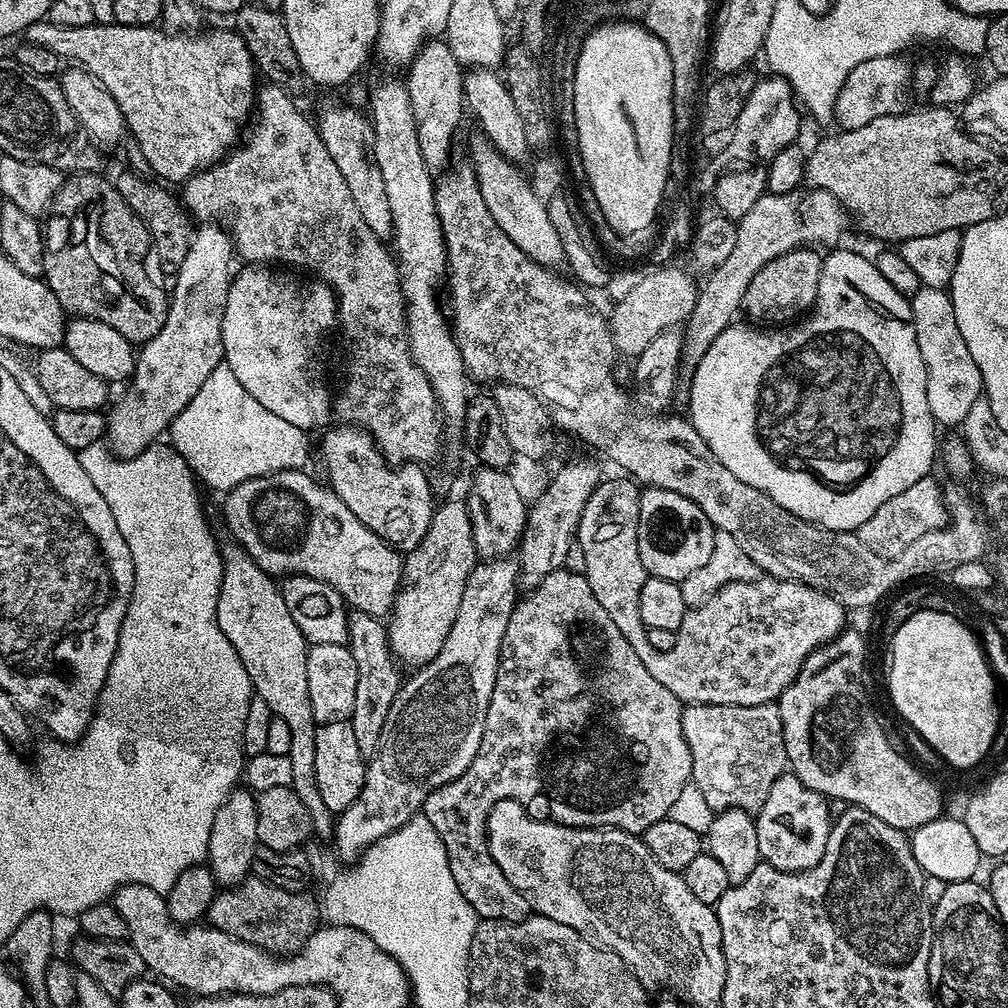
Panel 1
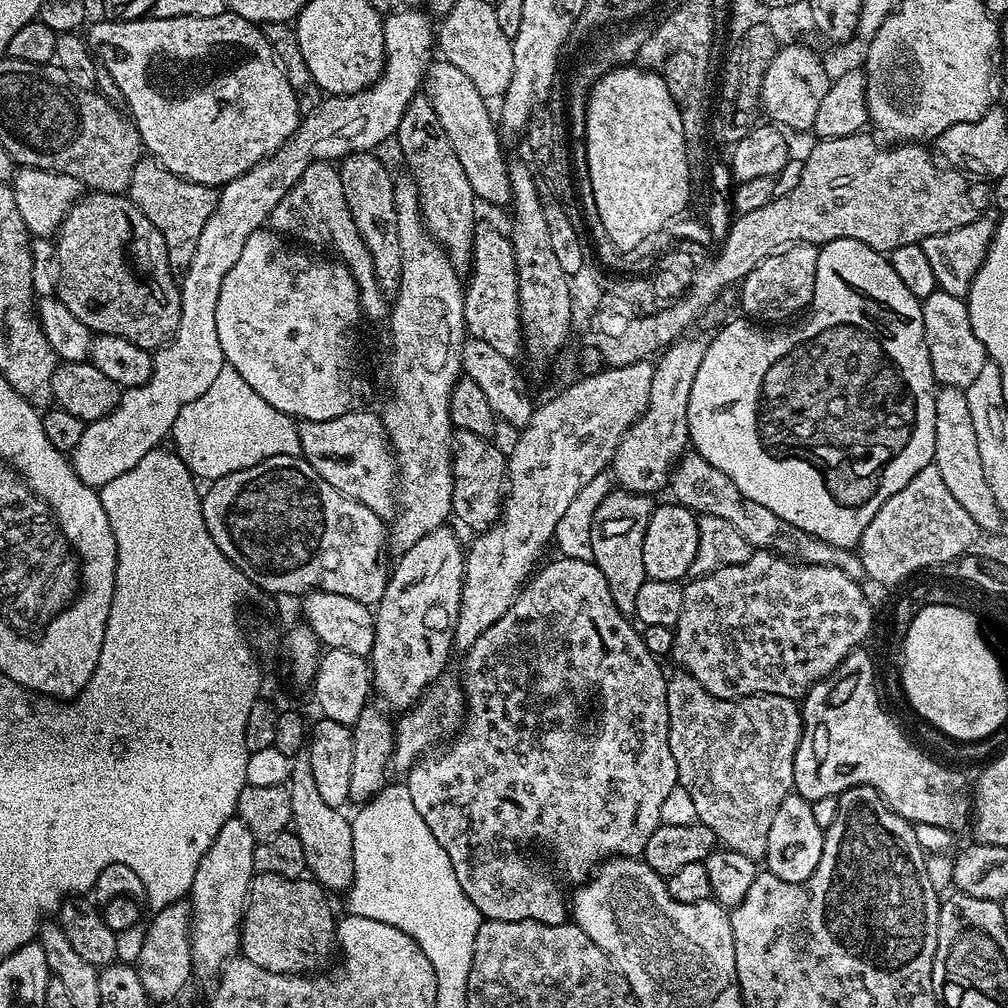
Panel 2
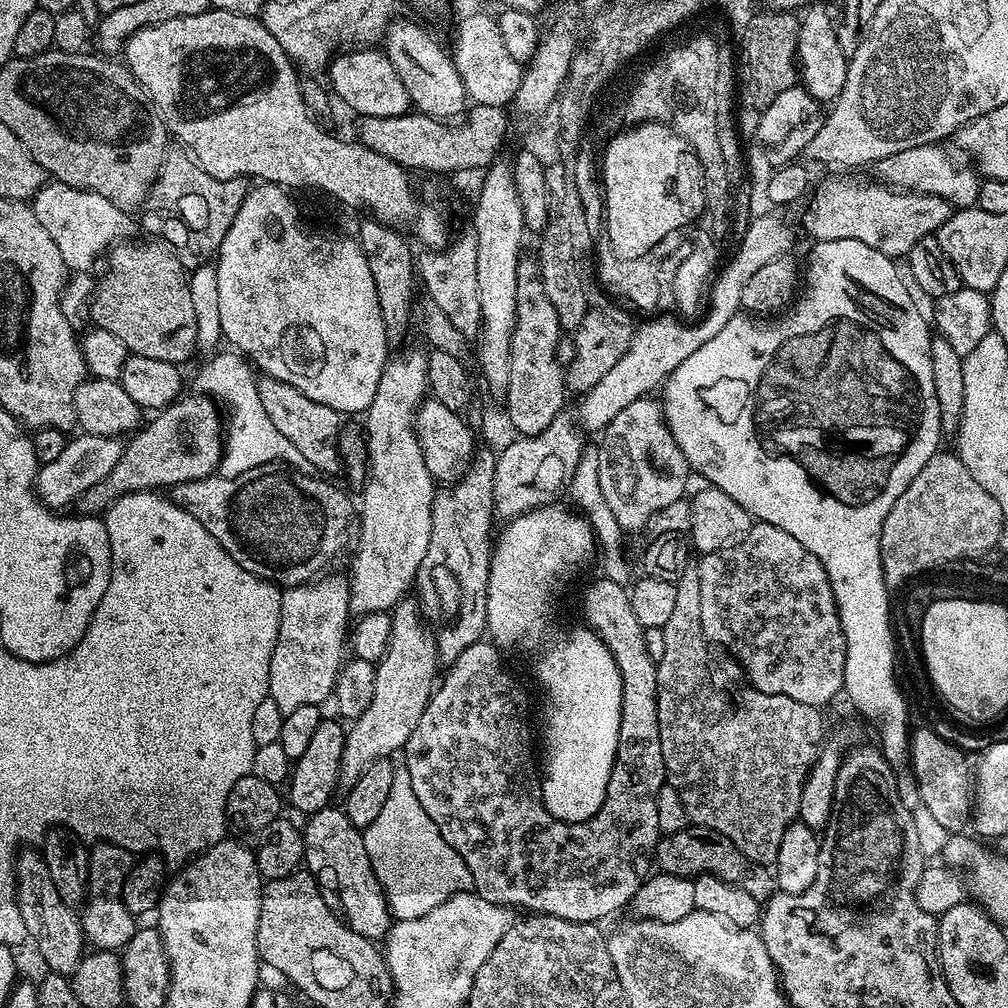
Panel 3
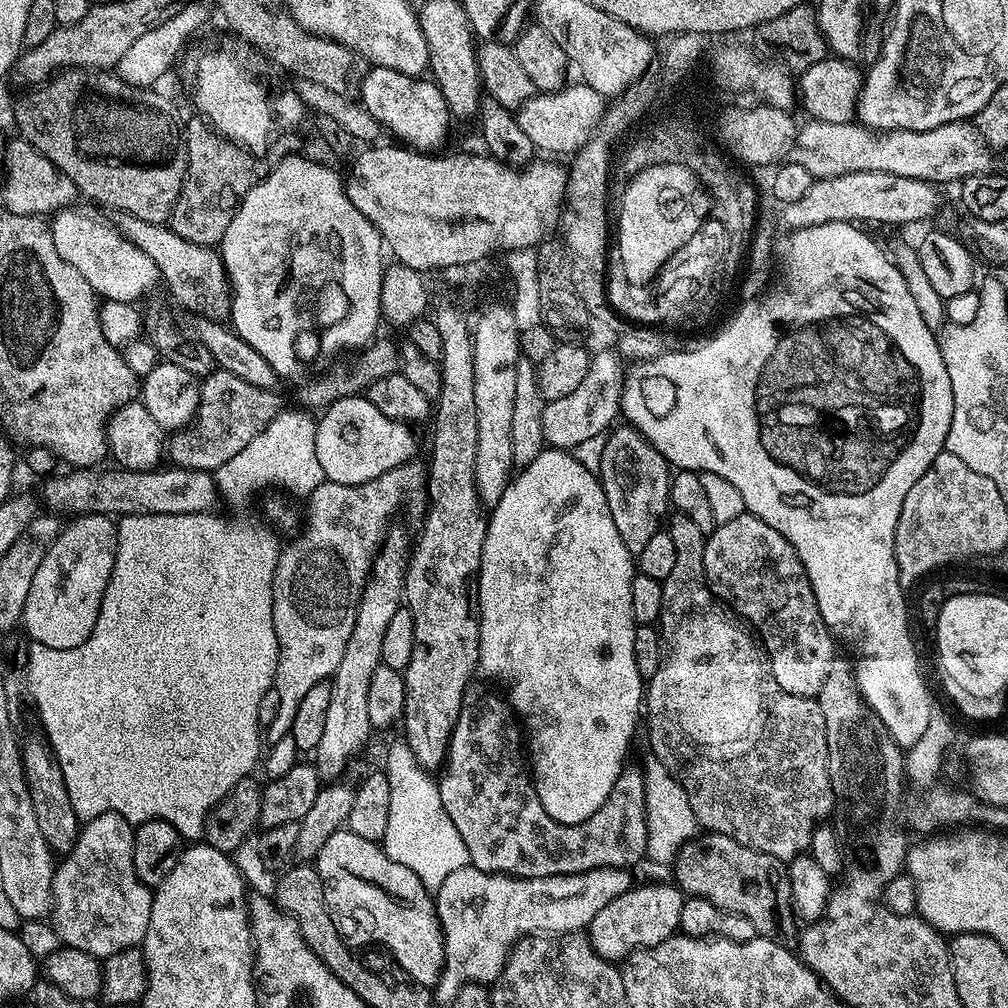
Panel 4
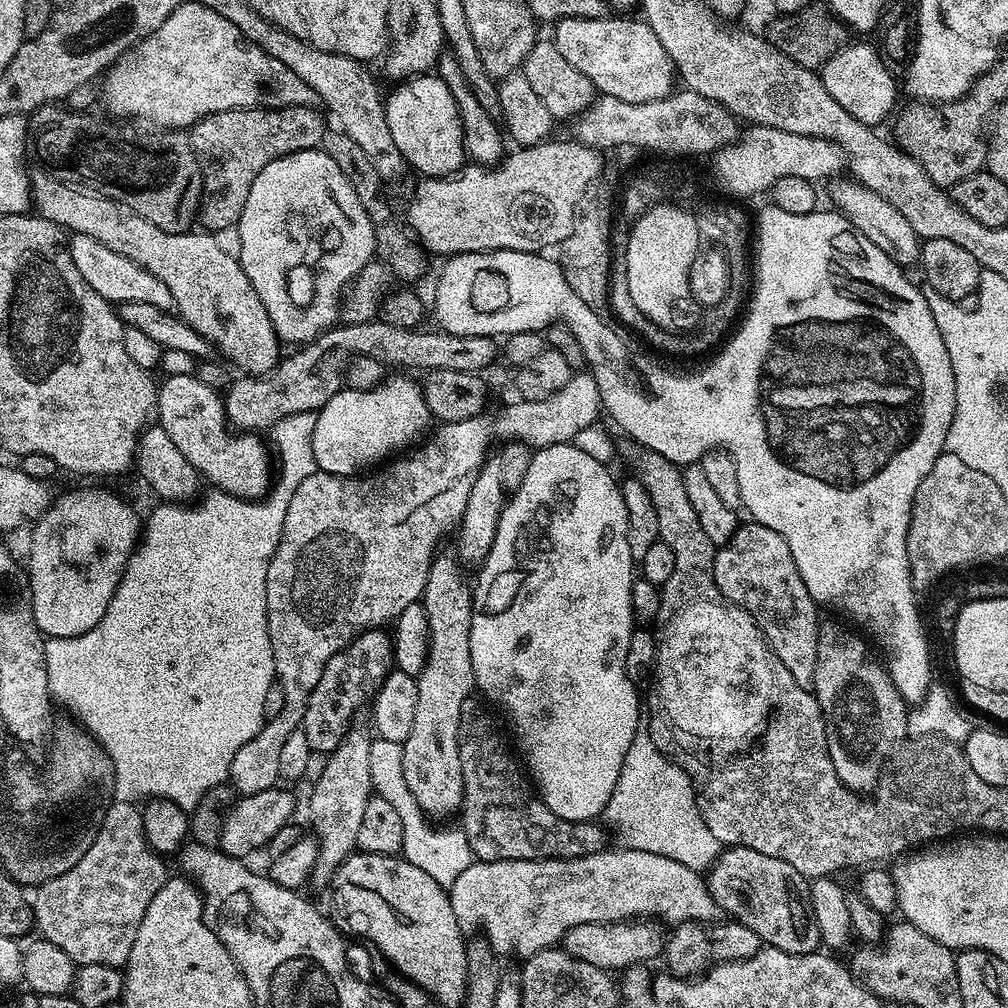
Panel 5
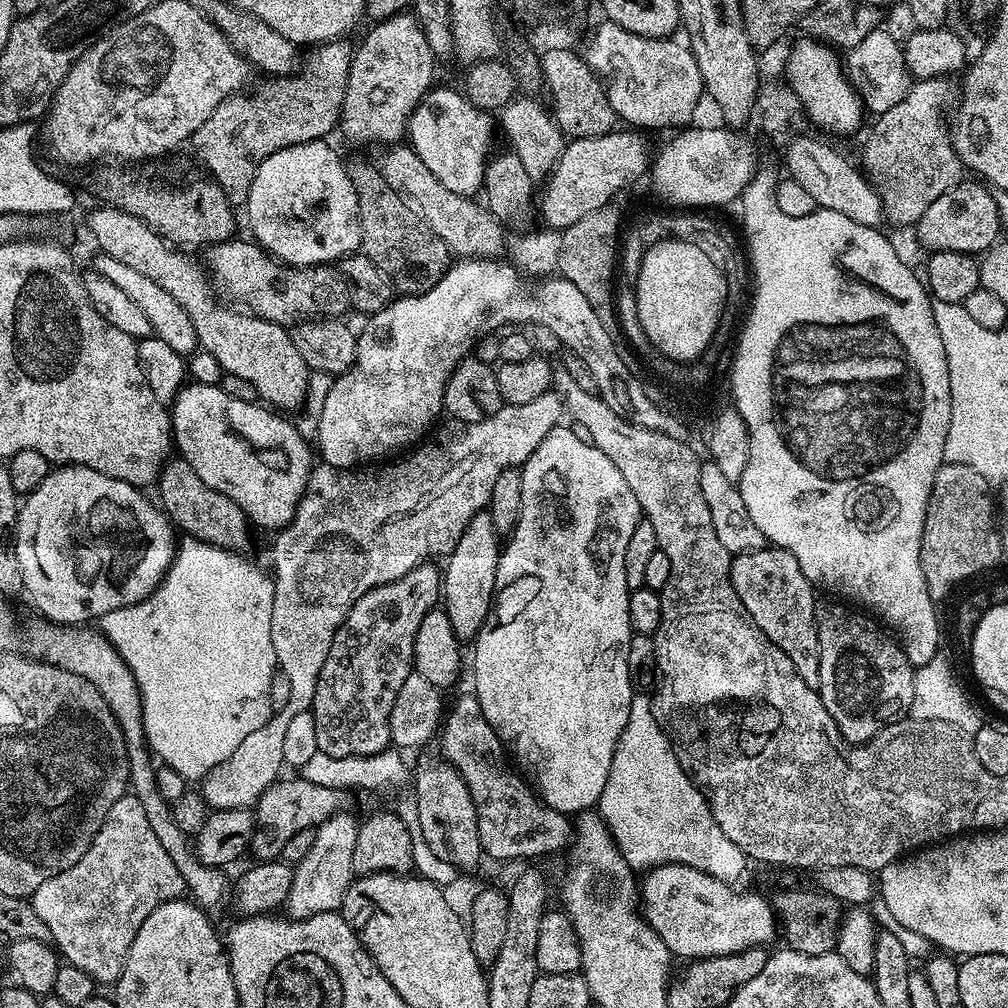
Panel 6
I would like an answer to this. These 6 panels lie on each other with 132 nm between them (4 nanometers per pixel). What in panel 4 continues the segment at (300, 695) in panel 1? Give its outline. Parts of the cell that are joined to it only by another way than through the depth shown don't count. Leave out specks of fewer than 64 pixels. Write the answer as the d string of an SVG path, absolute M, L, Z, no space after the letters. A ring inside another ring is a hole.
M347 830L330 834L314 867L325 886L328 911L341 929L352 928L352 936L360 944L377 940L382 947L389 948L395 964L418 983L434 986L440 981L444 935L436 918L436 901L412 870L394 862L377 841L358 838L358 834Z

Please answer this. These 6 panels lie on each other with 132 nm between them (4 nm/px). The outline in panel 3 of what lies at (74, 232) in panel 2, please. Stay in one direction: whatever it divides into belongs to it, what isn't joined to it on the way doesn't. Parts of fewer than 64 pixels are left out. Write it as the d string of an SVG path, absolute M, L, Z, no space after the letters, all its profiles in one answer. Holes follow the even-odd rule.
M117 243L107 253L108 269L95 281L95 292L90 301L91 323L102 330L110 330L114 338L122 338L131 355L183 365L183 360L190 359L198 349L198 318L194 314L194 298L190 294L184 263L171 247L132 243Z

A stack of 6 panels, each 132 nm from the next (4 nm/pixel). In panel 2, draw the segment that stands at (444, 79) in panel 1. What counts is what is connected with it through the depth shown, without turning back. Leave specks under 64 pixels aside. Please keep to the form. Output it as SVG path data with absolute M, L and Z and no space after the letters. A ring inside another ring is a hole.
M417 94L408 103L394 140L395 143L400 143L400 152L408 163L407 175L416 183L420 195L420 213L424 215L424 225L428 227L428 233L440 243L456 271L460 274L467 273L472 266L472 239L478 227L478 201L470 186L470 178L466 178L466 170L462 170L462 162L458 162L458 154L454 154L454 146L450 146L450 138L446 138L446 130L442 130L438 114L434 112L434 106L428 101L427 95Z

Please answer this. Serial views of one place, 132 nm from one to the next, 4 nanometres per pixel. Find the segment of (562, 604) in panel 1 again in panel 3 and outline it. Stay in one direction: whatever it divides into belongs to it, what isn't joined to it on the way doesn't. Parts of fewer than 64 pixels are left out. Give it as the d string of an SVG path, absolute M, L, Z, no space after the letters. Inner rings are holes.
M599 578L584 592L584 620L583 623L592 631L598 633L607 648L612 651L614 662L618 666L620 676L624 680L624 693L622 694L622 722L620 723L620 737L616 747L616 761L610 774L610 782L606 786L606 798L598 810L588 820L583 820L577 824L567 824L561 820L556 820L550 810L546 810L544 800L540 797L540 780L538 779L538 764L532 761L532 728L528 725L528 700L524 697L524 692L520 689L520 684L508 673L508 668L504 665L501 649L487 639L481 638L450 665L447 665L442 679L435 685L432 696L428 700L426 710L422 710L422 719L418 721L418 727L414 734L406 742L402 749L403 767L407 768L410 774L410 786L414 786L414 795L418 797L418 802L422 802L422 810L430 814L430 822L438 826L442 838L453 850L466 862L466 870L470 870L472 875L472 888L479 896L486 898L492 904L507 904L513 909L529 908L527 911L532 914L543 914L546 916L557 916L570 922L582 922L583 924L594 924L604 922L611 912L616 912L619 908L627 909L631 905L634 894L644 885L645 880L650 875L650 865L654 860L656 844L661 838L660 827L658 826L658 794L661 788L665 787L666 777L664 775L664 763L662 762L662 738L658 730L658 678L656 677L657 661L646 654L646 638L644 628L638 622L638 617L634 615L634 610L630 606L628 597L629 589L618 582L607 578Z

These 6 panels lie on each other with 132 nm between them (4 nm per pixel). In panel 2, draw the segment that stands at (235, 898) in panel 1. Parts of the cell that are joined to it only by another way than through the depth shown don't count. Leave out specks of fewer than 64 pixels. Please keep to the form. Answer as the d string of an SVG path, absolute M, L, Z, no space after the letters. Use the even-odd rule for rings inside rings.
M265 872L253 875L248 903L240 920L240 952L254 966L274 974L298 976L309 971L312 948L320 948L324 940L333 939L337 917L328 905L329 893L315 879L291 880Z

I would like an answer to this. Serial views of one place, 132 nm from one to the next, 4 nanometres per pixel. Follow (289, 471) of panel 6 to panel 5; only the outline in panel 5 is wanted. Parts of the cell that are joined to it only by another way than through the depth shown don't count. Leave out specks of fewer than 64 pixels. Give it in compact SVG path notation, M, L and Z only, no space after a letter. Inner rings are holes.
M194 374L182 375L182 376L170 376L163 381L165 384L161 383L158 388L158 395L156 397L156 406L154 409L155 415L158 417L158 427L162 430L166 430L166 434L170 434L170 439L174 441L174 446L178 446L178 450L182 450L182 455L185 456L186 462L190 462L190 466L194 466L196 471L200 473L201 477L205 481L208 480L215 486L219 491L229 492L232 496L243 496L245 498L256 498L261 494L267 493L270 487L270 477L273 475L274 468L268 465L268 456L270 460L270 448L267 443L264 444L259 439L261 438L256 434L233 434L230 431L230 425L224 415L224 401L222 399L221 393L212 387L206 386L204 382L198 379Z

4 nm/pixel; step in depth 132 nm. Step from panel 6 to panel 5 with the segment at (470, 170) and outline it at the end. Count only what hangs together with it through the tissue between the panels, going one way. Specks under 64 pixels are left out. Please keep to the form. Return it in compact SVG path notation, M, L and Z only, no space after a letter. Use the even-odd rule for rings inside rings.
M421 74L397 83L392 93L387 93L384 101L384 113L386 114L386 126L390 126L390 135L394 138L394 146L403 154L405 161L412 164L418 171L424 172L425 177L451 176L459 172L466 164L464 151L464 131L460 125L458 106L439 76L435 74Z

